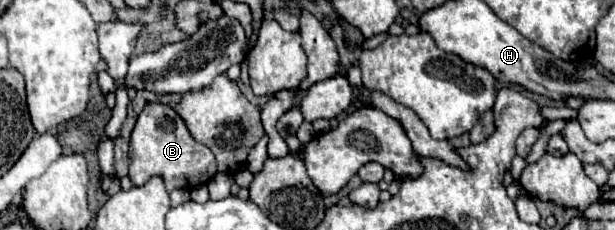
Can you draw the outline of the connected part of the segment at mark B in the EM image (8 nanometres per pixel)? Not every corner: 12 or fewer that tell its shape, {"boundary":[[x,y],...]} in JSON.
{"boundary":[[162,103],[138,115],[128,153],[134,185],[194,189],[216,175],[212,151]]}

